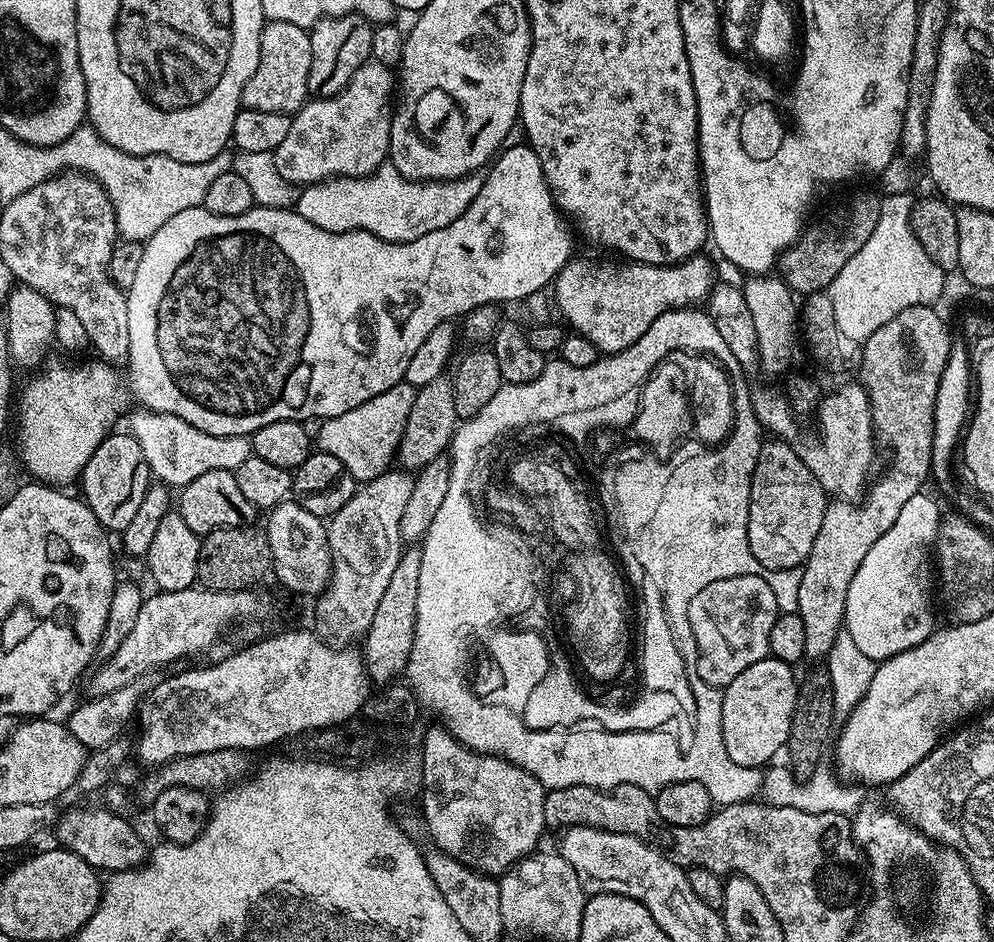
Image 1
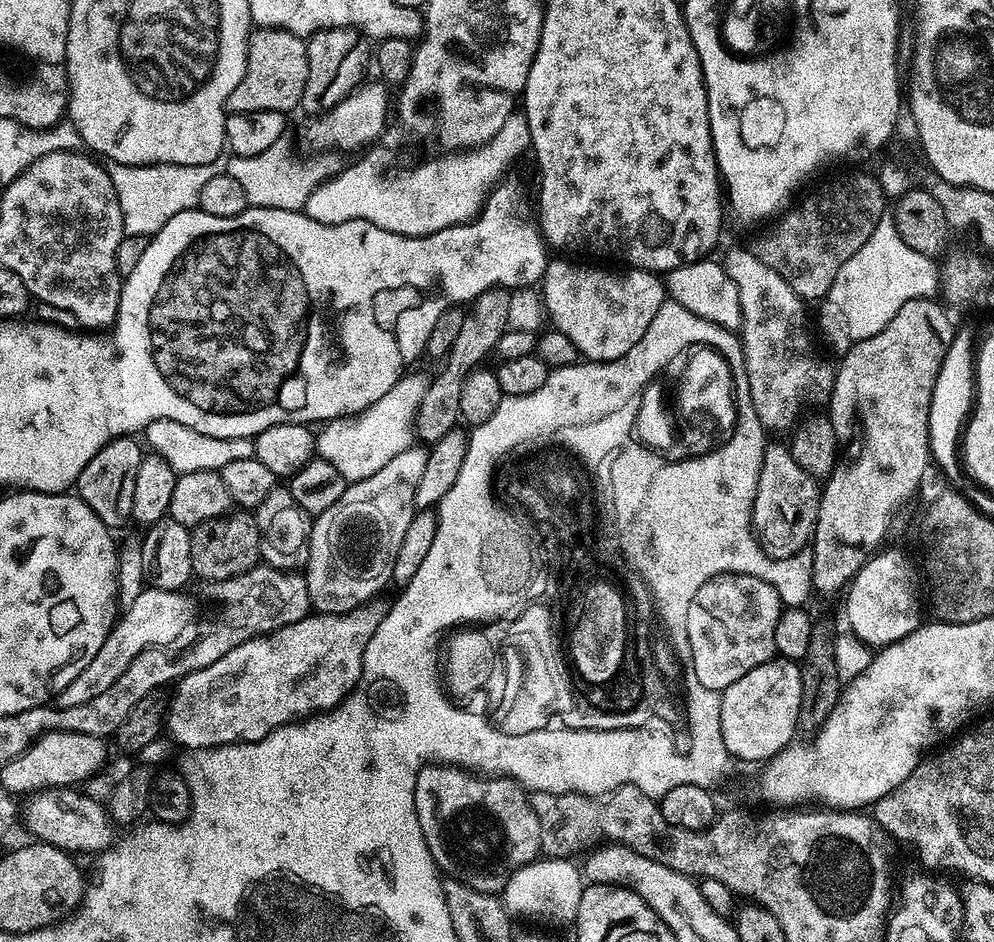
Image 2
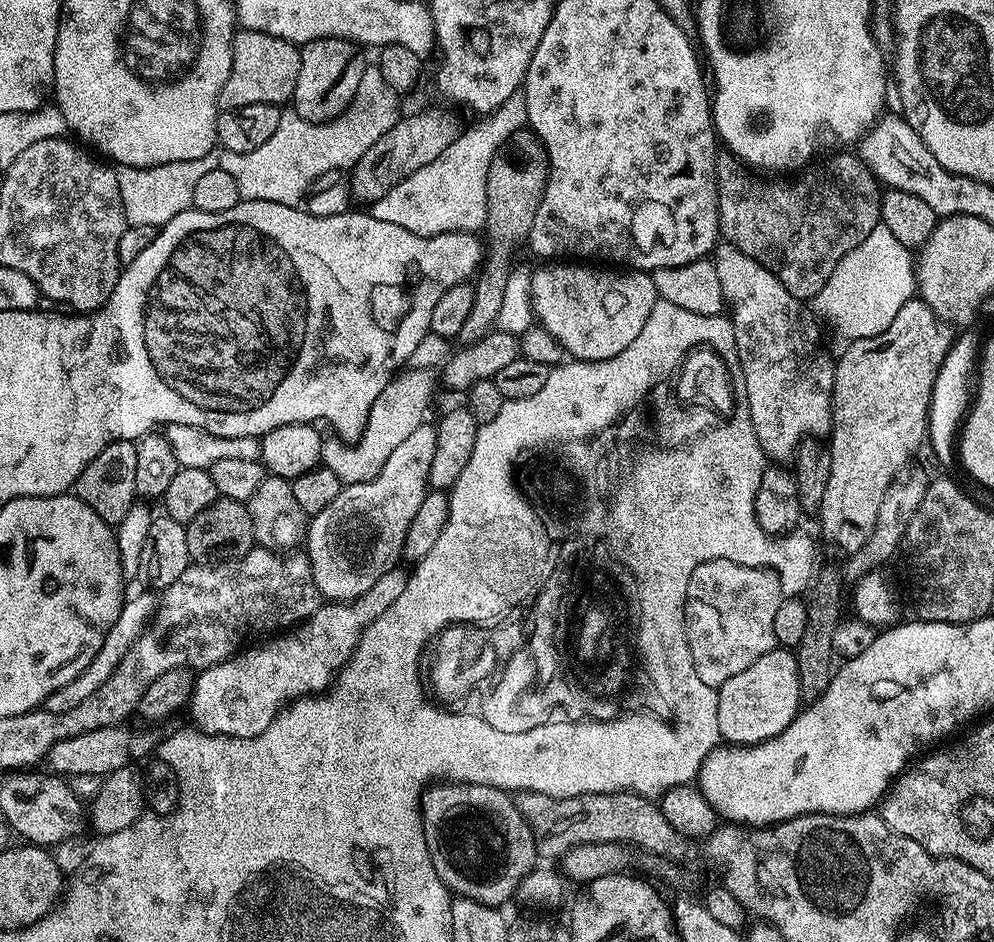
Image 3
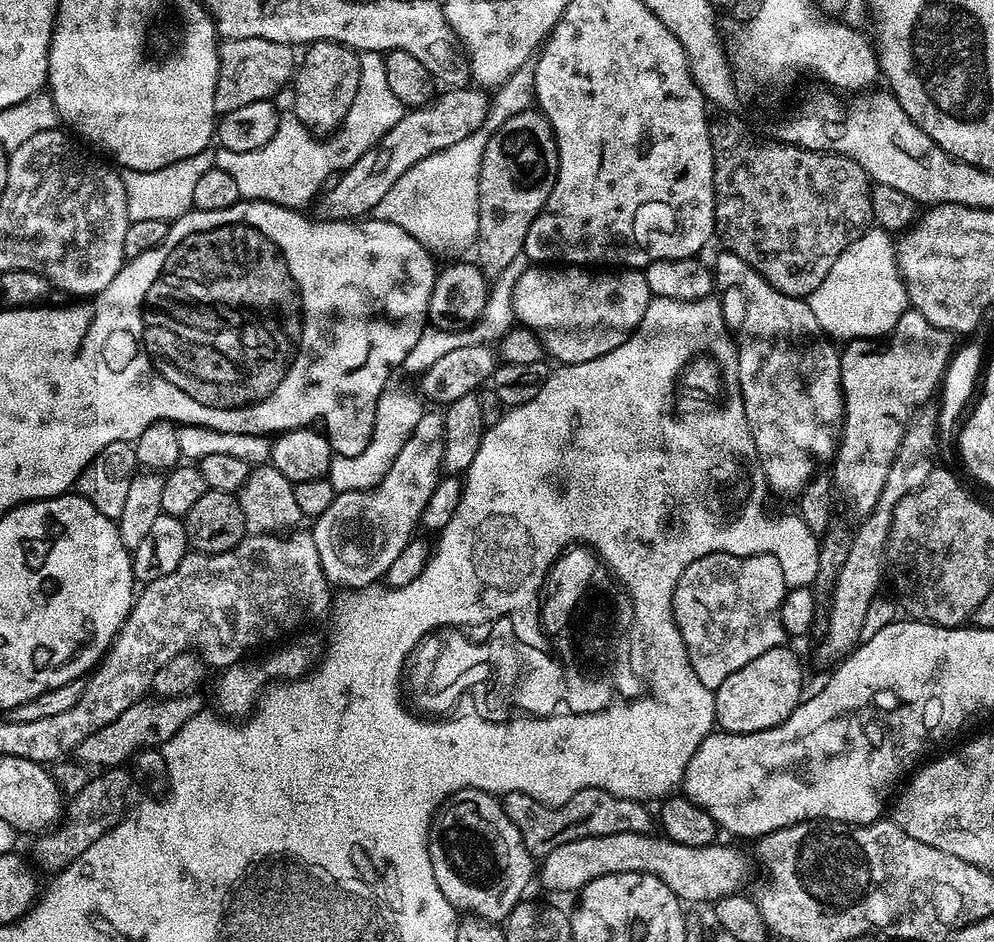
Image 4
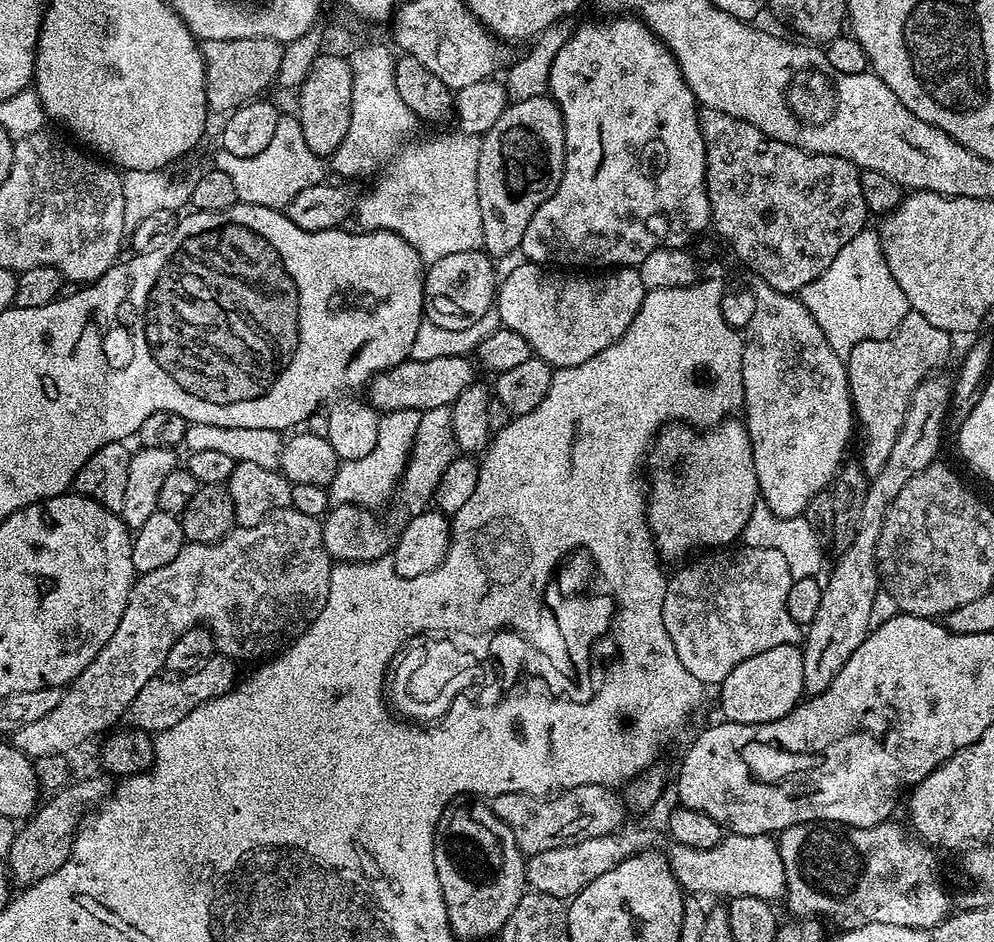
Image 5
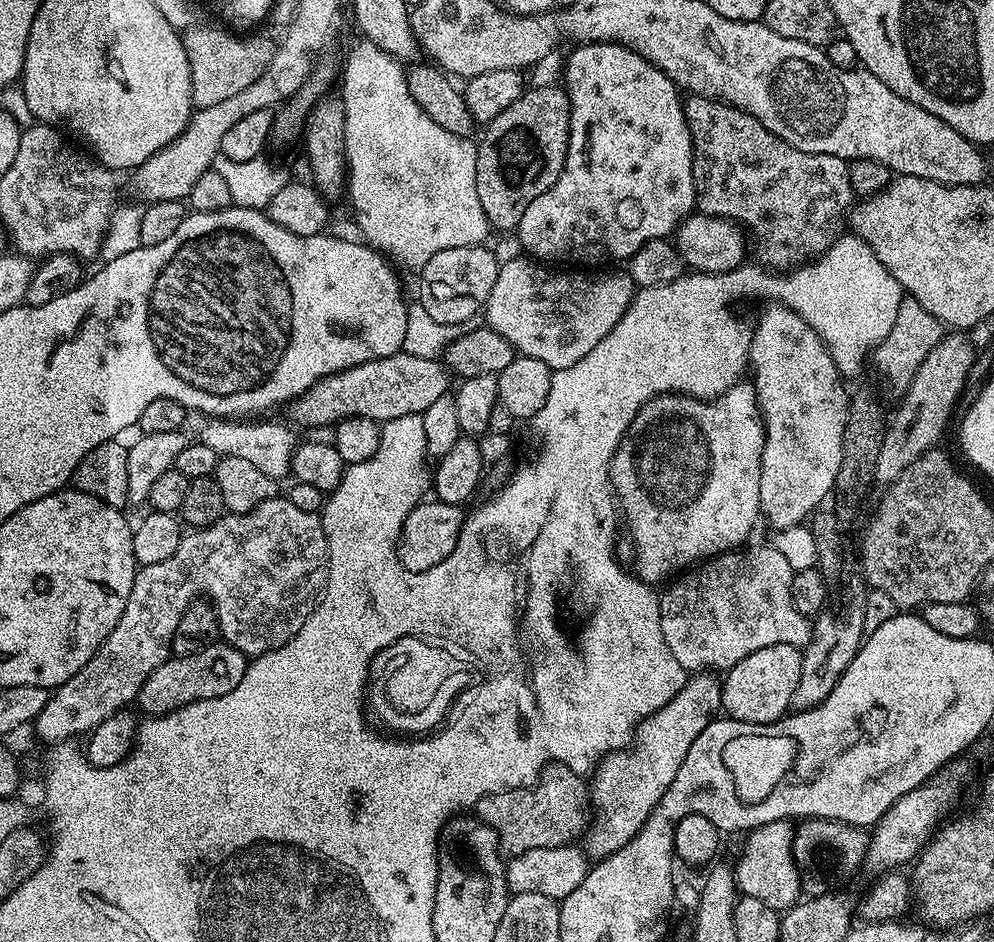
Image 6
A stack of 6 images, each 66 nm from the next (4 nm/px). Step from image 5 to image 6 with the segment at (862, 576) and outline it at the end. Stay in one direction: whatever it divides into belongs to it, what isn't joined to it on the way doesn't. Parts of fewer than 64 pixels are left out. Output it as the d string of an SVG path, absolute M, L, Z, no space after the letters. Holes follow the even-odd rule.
M948 334L926 354L926 362L918 366L914 378L903 389L896 413L891 413L890 423L884 430L884 448L878 453L876 484L891 486L922 454L933 451L948 428L948 419L956 408L956 399L964 388L964 379L972 375L972 364L977 358L977 349L964 334ZM857 598L845 606L841 612L825 610L815 617L812 624L812 640L802 650L802 674L798 678L798 686L792 695L792 708L805 710L818 706L838 686L838 678L854 662L860 645L863 644L864 601Z

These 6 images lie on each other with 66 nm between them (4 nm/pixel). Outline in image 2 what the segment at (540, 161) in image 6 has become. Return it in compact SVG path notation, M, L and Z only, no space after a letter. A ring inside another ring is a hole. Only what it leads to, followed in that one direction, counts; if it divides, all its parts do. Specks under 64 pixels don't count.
M491 288L484 291L465 309L461 329L454 338L454 344L443 361L444 369L429 379L428 389L422 402L414 412L414 436L425 445L432 445L442 434L457 427L460 420L460 403L462 402L462 382L492 352L507 329L508 315L504 313L504 300L509 296L505 288Z

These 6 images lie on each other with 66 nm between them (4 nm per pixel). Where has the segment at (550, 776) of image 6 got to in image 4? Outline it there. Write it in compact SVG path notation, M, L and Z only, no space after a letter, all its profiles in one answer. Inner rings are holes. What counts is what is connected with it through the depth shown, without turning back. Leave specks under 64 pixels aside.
M587 788L571 796L565 804L543 804L530 798L525 792L505 792L502 803L510 822L518 826L522 842L533 858L549 856L558 846L587 836L605 836L619 832L647 832L654 828L654 816L647 812L638 800L622 798L606 790Z

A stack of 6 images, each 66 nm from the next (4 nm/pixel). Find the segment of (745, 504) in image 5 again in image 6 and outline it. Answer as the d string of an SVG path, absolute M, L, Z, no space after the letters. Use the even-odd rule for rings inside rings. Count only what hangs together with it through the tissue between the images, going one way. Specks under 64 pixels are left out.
M741 382L731 388L730 391L724 392L723 395L715 397L709 401L698 400L695 396L685 396L683 394L665 394L663 396L655 396L654 399L648 401L640 407L640 413L636 416L631 427L628 428L628 434L624 437L624 441L618 446L618 450L612 459L612 491L616 494L619 511L622 513L622 520L628 523L628 532L632 535L632 544L636 547L636 568L634 572L639 579L645 584L653 586L659 585L659 580L667 581L669 578L675 577L677 574L683 573L689 566L695 566L705 560L709 560L712 556L720 556L723 552L737 551L745 543L744 540L752 532L752 527L756 524L756 516L761 515L760 495L758 494L758 482L760 481L760 467L762 466L762 450L764 449L764 417L760 414L760 404L756 401L756 390L751 383Z

